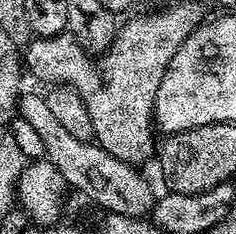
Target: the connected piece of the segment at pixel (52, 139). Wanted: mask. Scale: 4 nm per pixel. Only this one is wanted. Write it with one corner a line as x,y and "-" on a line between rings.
31,92
20,95
17,105
18,115
29,126
37,129
41,142
45,142
45,157
61,172
64,181
72,189
76,188
83,196
88,196
95,204
104,208
104,213
112,216
134,216
143,218
150,213
156,199
151,193
151,184
142,176
140,169
131,164
121,162
121,158
113,158
104,148
89,140
78,140
53,118
46,99
42,95

